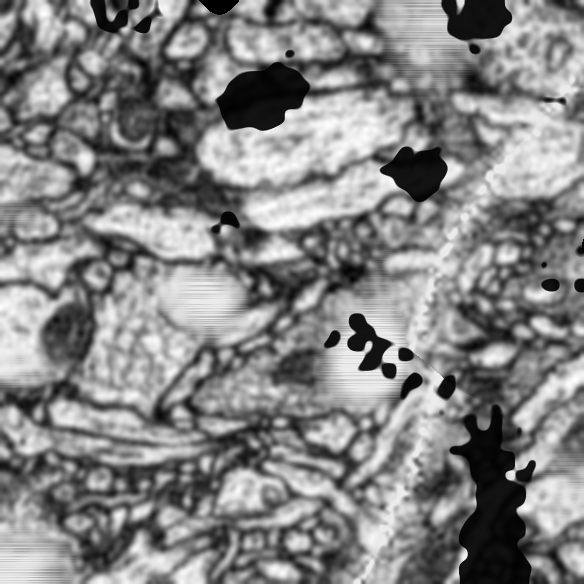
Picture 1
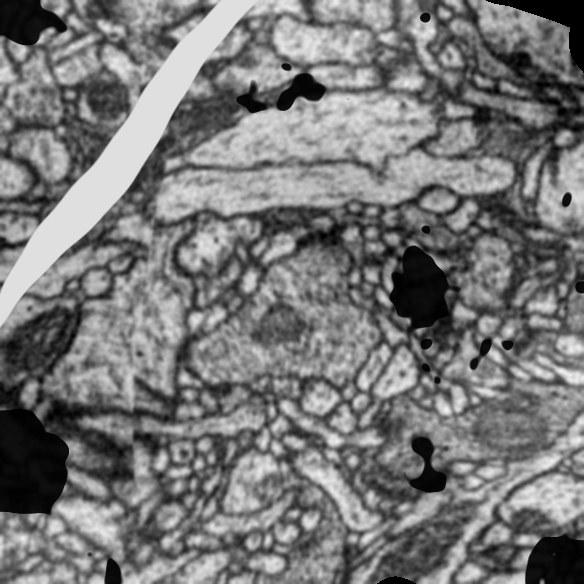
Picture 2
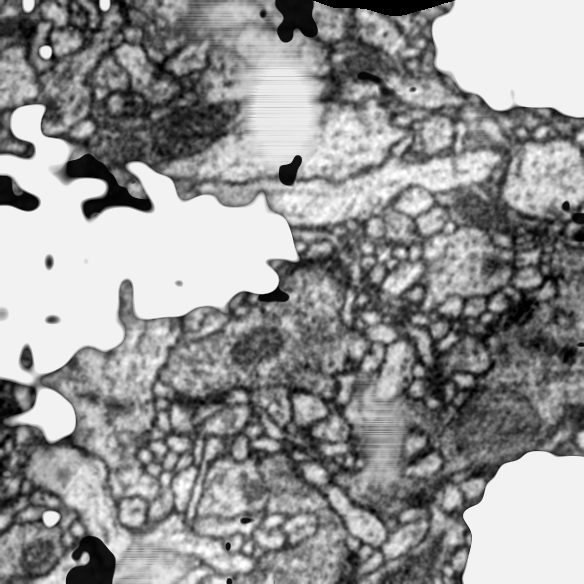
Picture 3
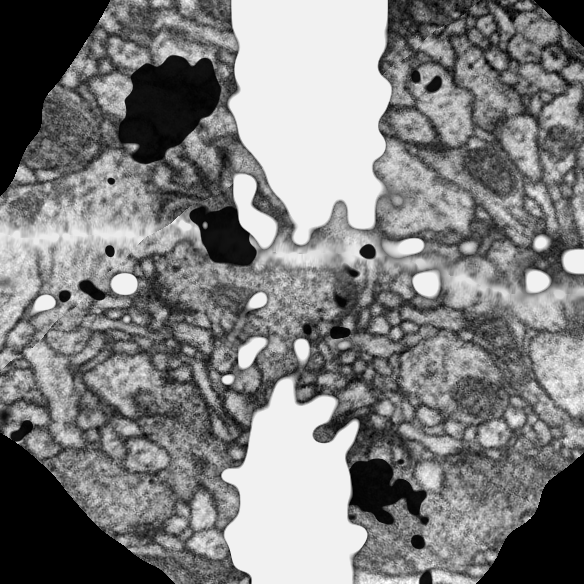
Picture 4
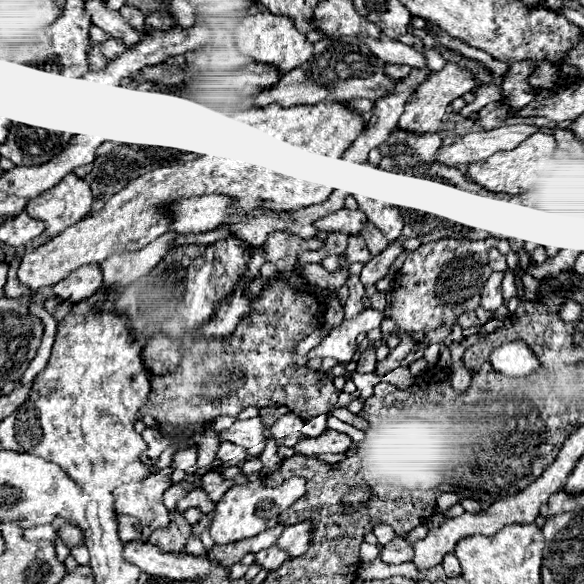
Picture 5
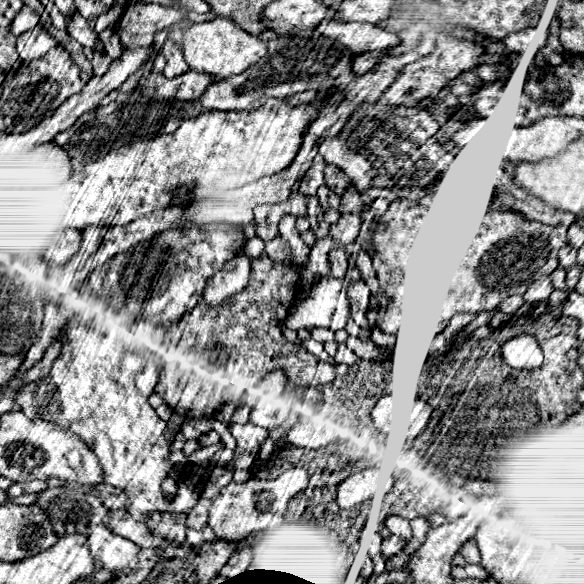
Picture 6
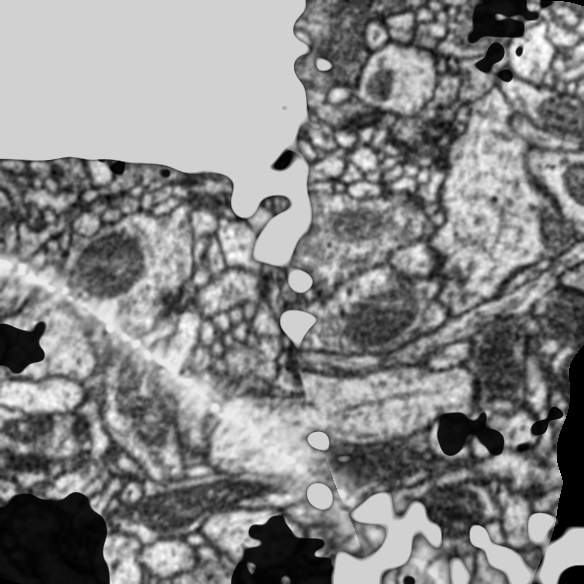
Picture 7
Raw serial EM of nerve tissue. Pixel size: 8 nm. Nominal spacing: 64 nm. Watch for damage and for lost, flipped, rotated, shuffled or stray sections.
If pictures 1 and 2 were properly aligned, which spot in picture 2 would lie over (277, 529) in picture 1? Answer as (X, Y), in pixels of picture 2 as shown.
(276, 521)

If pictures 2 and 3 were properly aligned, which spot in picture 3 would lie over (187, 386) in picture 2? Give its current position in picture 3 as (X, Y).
(162, 397)

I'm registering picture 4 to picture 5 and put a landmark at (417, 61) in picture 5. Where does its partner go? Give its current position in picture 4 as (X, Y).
(548, 207)

